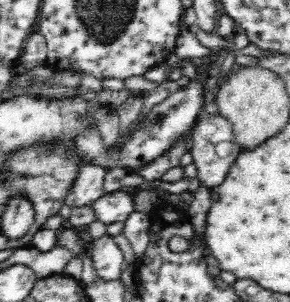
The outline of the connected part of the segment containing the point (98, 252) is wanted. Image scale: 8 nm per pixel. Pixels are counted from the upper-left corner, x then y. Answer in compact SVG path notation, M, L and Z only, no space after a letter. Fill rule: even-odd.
M106 233L91 242L90 256L95 270L103 280L118 281L125 266L124 257L113 236Z

